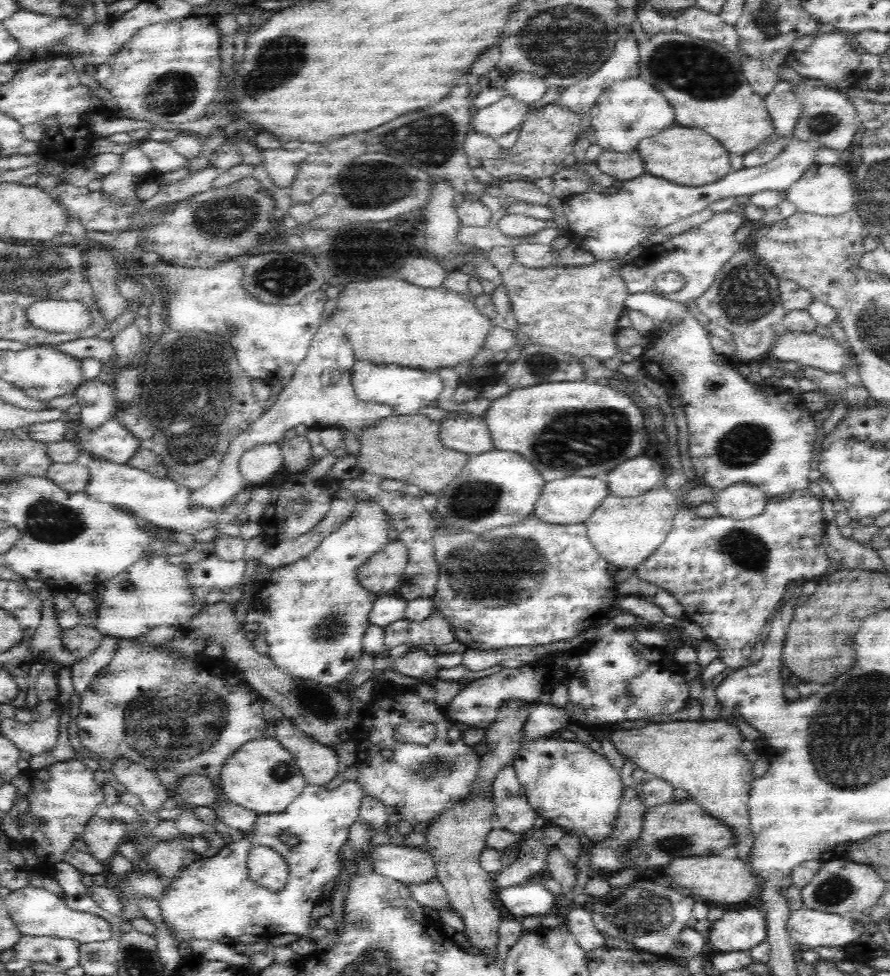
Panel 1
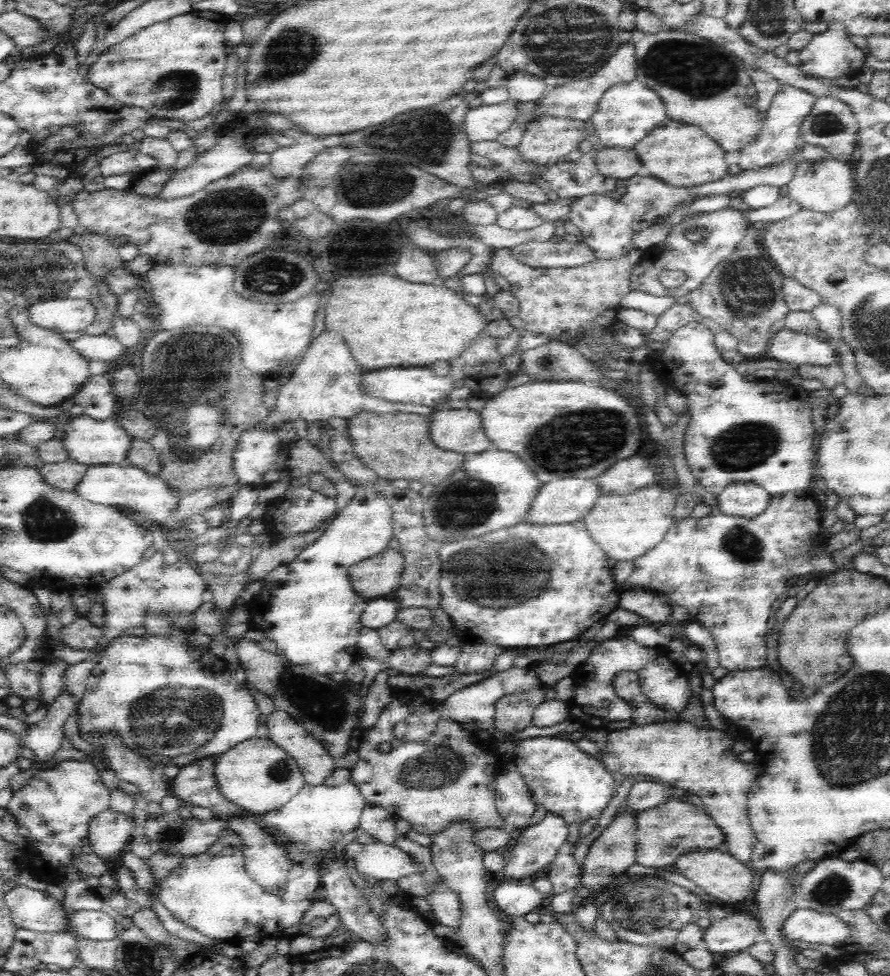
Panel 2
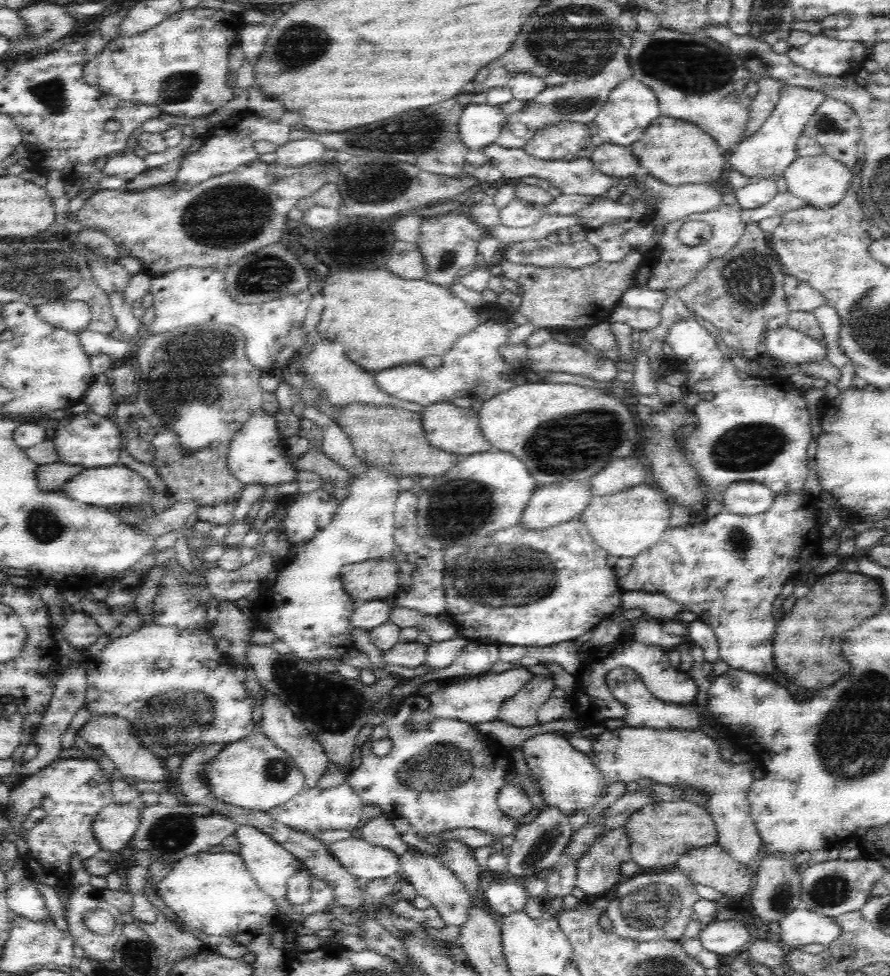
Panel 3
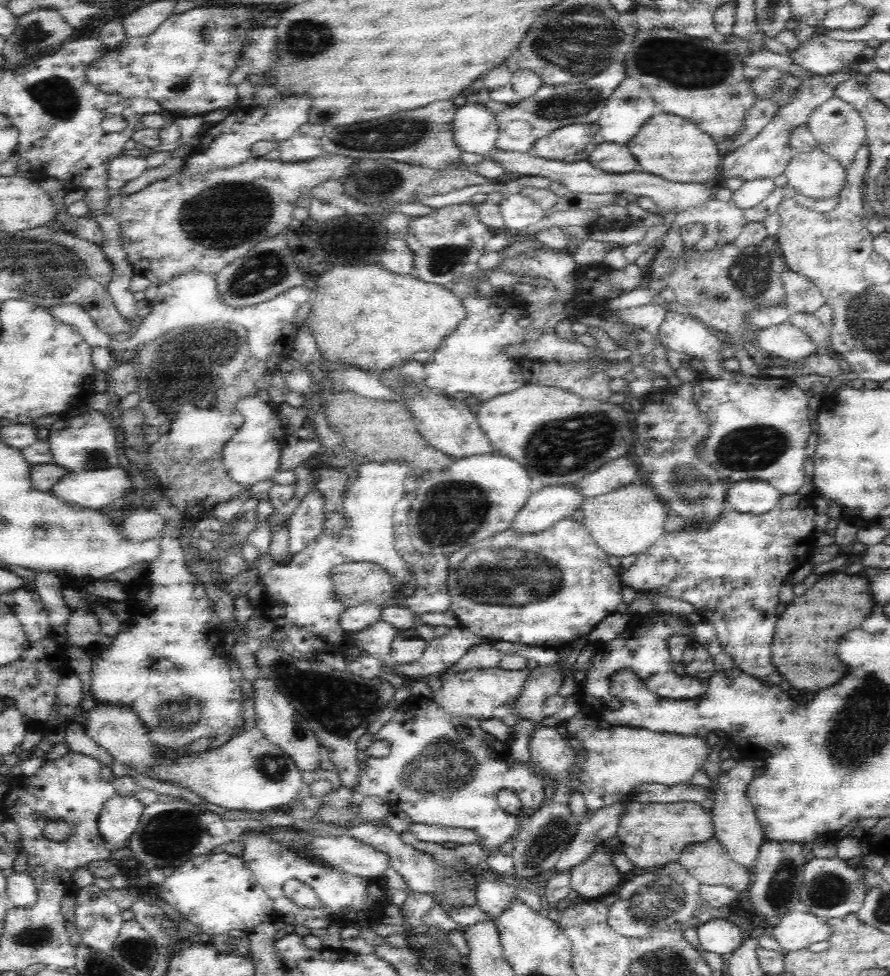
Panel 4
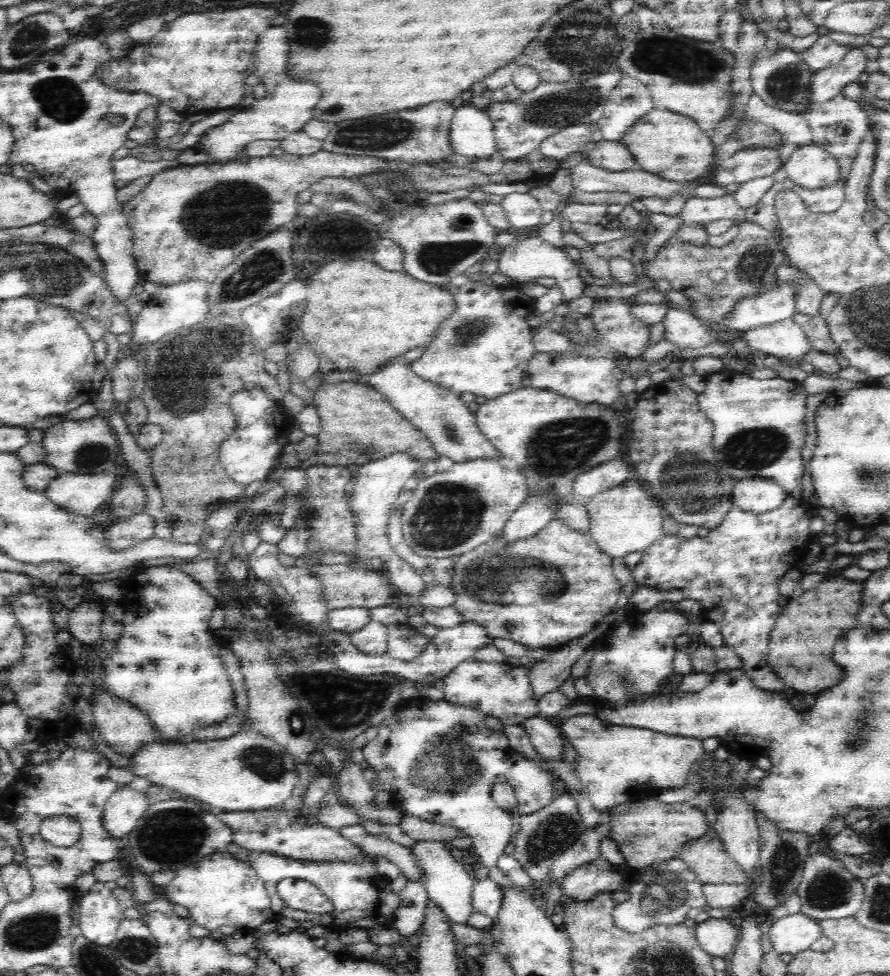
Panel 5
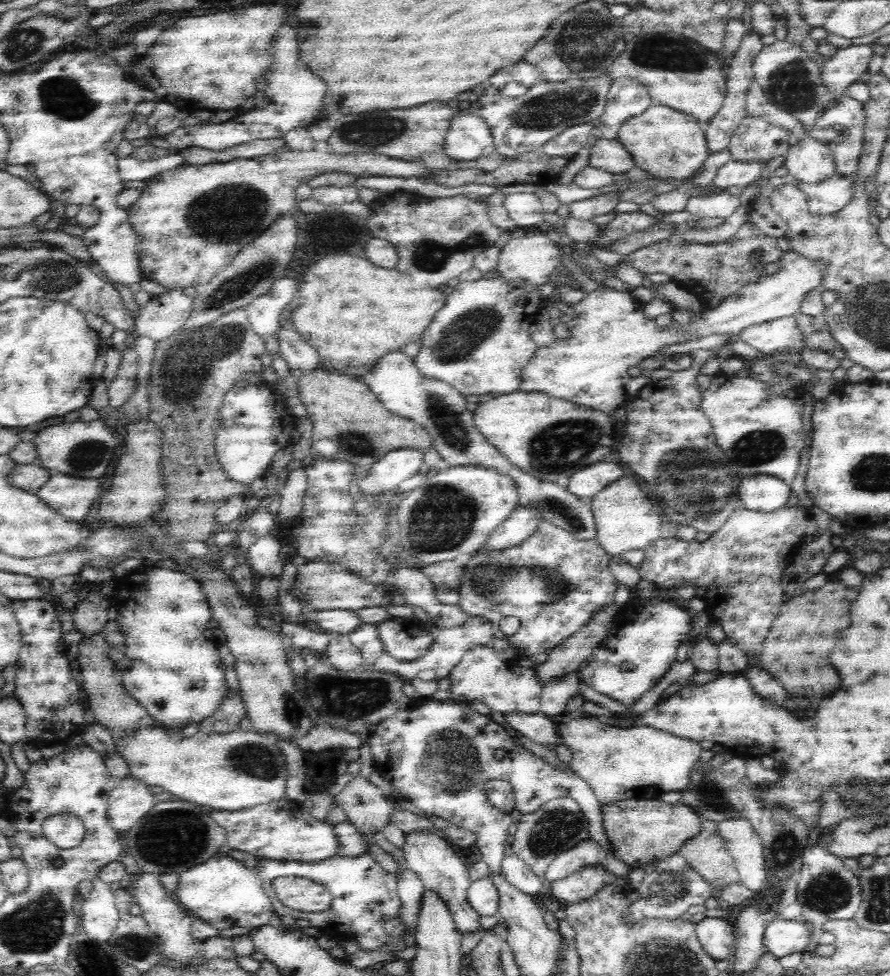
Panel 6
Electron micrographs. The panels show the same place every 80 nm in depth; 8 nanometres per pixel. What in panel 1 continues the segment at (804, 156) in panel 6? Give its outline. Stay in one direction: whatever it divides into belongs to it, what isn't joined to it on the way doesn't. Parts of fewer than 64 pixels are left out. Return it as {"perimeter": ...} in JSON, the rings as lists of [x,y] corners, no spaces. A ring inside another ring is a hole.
{"perimeter":[[[812,166],[794,186],[787,191],[787,199],[794,204],[795,211],[816,216],[842,216],[855,208],[855,188],[847,167]]]}

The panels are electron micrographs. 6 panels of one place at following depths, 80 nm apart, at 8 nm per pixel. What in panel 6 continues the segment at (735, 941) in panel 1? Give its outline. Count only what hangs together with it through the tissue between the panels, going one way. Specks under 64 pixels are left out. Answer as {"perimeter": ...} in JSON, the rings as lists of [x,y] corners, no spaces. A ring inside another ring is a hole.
{"perimeter":[[[706,917],[695,924],[695,933],[701,947],[712,958],[724,960],[730,956],[736,934],[725,917]]]}

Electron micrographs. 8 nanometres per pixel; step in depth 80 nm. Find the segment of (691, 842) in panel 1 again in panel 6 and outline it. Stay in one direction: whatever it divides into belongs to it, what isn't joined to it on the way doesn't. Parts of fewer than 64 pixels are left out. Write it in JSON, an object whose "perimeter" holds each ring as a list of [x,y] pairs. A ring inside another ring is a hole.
{"perimeter":[[[658,795],[628,799],[624,800],[624,802],[614,802],[614,804],[603,806],[601,811],[603,814],[603,825],[611,844],[613,856],[626,863],[632,869],[638,867],[649,869],[652,867],[652,862],[678,853],[686,841],[694,838],[702,830],[703,825],[703,818],[696,810],[692,810],[692,808],[683,803],[667,804]]]}

